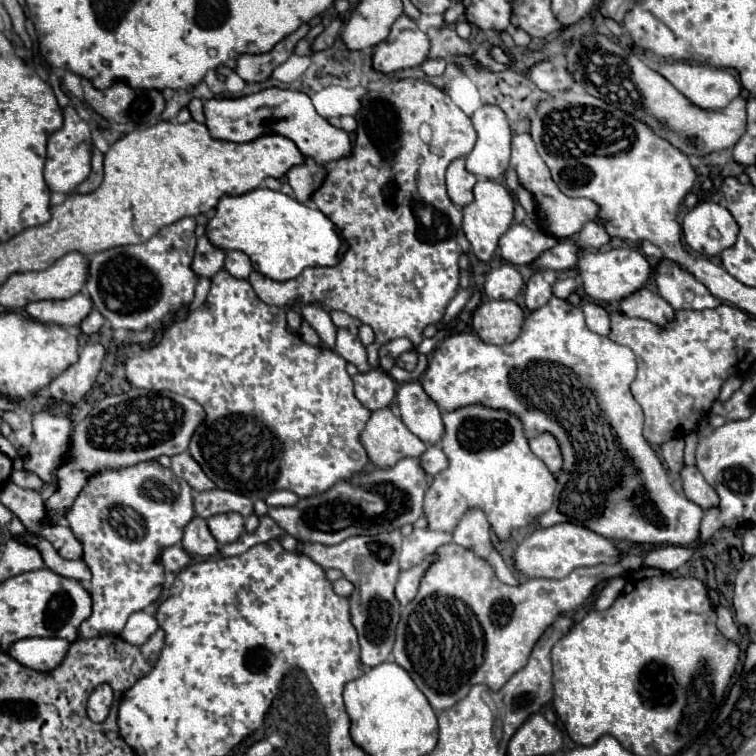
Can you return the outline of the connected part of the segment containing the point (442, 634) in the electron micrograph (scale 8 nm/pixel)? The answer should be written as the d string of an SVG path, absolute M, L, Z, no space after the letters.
M445 544L437 550L437 554L439 558L425 572L417 596L407 606L403 606L395 638L395 662L409 672L409 676L425 694L433 710L451 708L453 704L463 700L469 688L475 684L485 684L491 690L499 690L515 672L519 672L527 664L535 642L559 614L567 610L571 612L581 606L593 592L595 584L621 576L625 570L637 570L643 566L641 556L626 555L615 564L577 568L563 580L533 578L513 588L501 584L495 578L493 568L483 558L475 556L463 546Z

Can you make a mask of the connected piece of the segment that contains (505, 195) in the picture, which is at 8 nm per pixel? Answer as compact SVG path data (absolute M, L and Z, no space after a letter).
M481 178L481 180L477 180L477 184L473 188L473 202L463 206L461 214L463 214L463 232L471 244L473 254L479 260L487 262L487 260L491 260L491 256L497 250L499 236L503 232L507 232L507 228L513 222L513 196L505 186L501 186L493 180Z

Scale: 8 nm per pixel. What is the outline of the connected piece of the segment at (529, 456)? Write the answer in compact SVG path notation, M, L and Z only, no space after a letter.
M467 406L467 408L457 408L453 412L443 412L443 426L445 426L445 434L441 438L441 448L449 460L449 466L443 472L435 474L429 490L425 492L423 512L429 530L453 532L465 512L469 512L471 508L481 508L495 536L501 542L505 542L511 530L529 526L533 520L537 520L543 512L551 508L557 482L549 472L549 468L529 450L521 422L515 416L507 416L507 412L503 410Z

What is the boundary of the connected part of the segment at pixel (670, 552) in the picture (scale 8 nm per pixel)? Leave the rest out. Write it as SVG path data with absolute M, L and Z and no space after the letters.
M661 546L661 548L651 550L645 556L645 566L659 568L663 572L673 572L679 566L683 566L691 558L691 554L693 554L691 548L683 548L683 546Z

